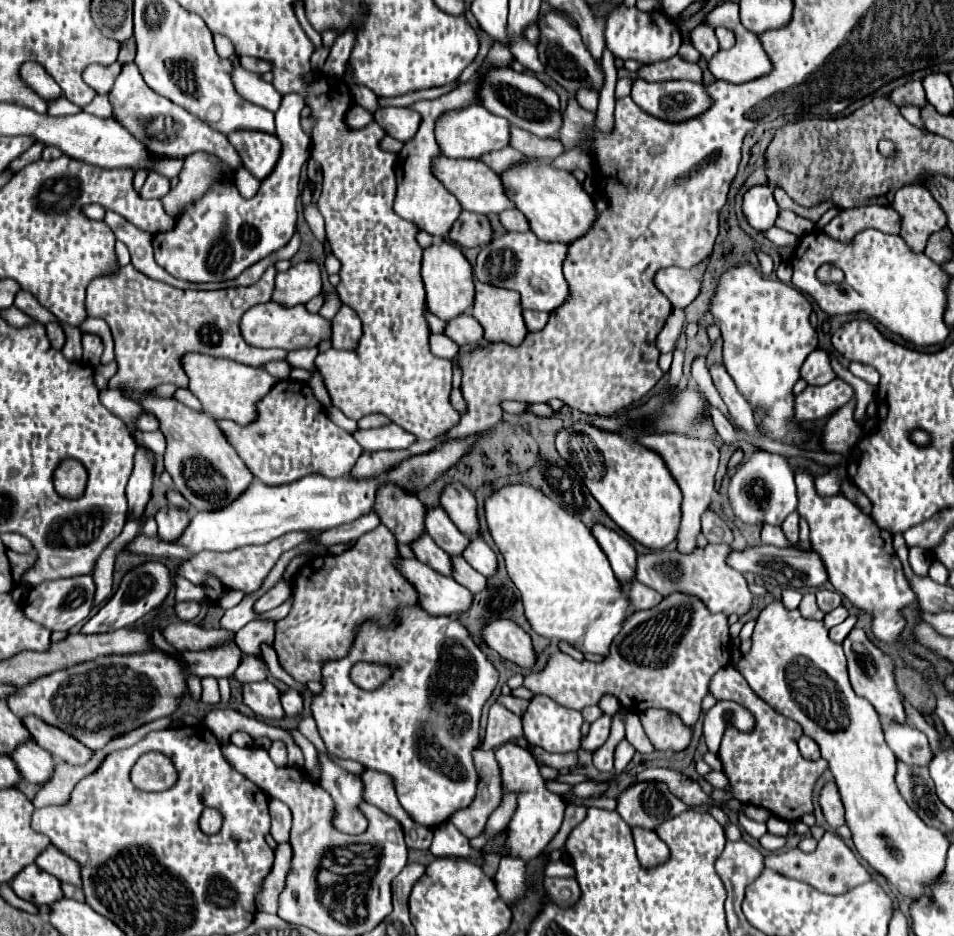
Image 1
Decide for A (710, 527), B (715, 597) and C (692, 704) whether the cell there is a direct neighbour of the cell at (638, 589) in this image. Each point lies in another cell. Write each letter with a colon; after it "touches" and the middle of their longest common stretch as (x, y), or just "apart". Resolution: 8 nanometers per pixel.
A: apart
B: touches (649, 587)
C: touches (649, 607)

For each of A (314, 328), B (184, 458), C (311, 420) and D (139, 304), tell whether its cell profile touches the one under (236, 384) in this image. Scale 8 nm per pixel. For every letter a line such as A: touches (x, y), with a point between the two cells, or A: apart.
A: apart
B: touches (209, 415)
C: touches (257, 411)
D: touches (213, 357)

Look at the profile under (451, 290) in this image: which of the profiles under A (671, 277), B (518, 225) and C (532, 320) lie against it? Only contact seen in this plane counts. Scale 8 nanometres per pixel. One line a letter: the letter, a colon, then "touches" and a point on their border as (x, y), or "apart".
A: apart
B: apart
C: apart

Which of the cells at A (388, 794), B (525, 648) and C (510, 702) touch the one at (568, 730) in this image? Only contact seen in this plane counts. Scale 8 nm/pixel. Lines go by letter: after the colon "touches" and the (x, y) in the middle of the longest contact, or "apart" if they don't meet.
A: apart
B: apart
C: touches (526, 708)

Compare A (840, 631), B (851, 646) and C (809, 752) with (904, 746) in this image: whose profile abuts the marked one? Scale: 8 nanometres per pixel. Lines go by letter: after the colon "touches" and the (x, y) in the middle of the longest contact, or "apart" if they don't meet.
A: apart
B: touches (894, 721)
C: apart

